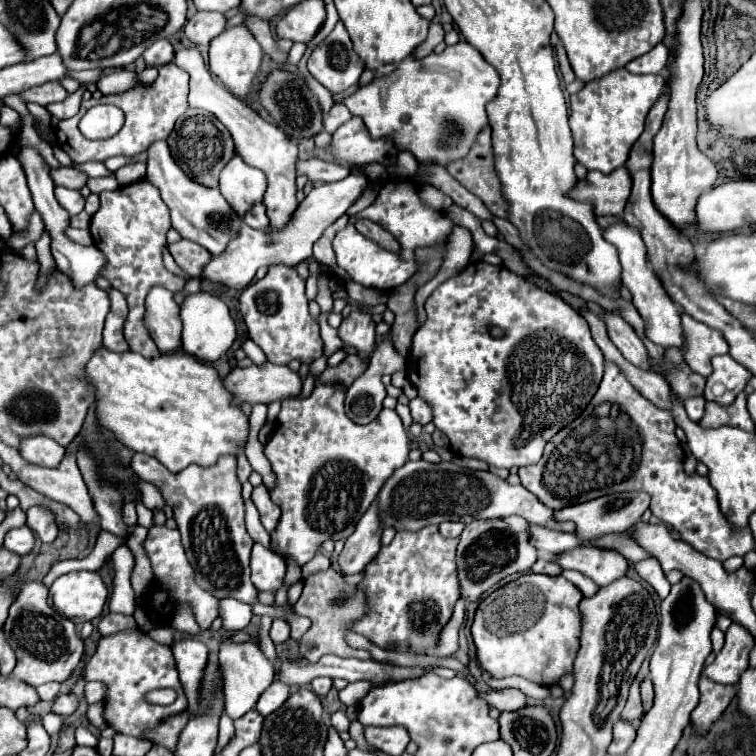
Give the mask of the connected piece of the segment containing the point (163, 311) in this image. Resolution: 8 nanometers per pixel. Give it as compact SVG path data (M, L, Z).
M153 286L145 298L145 328L163 354L181 348L181 322L177 316L175 292Z

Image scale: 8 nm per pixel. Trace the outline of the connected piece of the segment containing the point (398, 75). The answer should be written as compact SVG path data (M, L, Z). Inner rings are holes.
M461 40L453 46L447 46L441 54L429 54L421 58L419 70L417 60L401 62L391 74L385 74L383 78L361 86L357 92L343 98L341 104L345 104L351 114L363 118L373 138L391 136L399 150L413 152L419 162L437 162L445 166L451 160L467 156L481 126L487 124L485 104L495 98L497 88L499 88L497 70L489 62L485 62L479 50L475 50L469 42Z

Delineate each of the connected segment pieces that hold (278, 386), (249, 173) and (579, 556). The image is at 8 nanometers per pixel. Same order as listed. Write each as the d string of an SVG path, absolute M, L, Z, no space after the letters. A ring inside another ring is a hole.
M271 362L263 366L239 368L235 366L229 376L223 378L223 386L233 394L233 402L241 404L269 404L289 394L301 392L301 378L287 366L275 366Z
M233 156L231 162L221 170L219 190L223 198L241 214L241 218L257 204L263 202L263 194L267 188L267 178L261 170L247 166L241 156Z
M581 544L575 550L555 556L555 562L565 570L583 572L597 586L607 586L617 578L627 576L627 570L631 568L631 562L625 560L617 550L597 548L589 544Z

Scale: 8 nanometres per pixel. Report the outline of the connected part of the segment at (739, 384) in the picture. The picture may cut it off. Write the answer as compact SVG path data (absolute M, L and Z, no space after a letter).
M729 354L715 356L713 360L713 374L707 378L705 386L705 400L717 402L719 406L729 406L743 392L745 384L751 378L751 372L737 364Z

